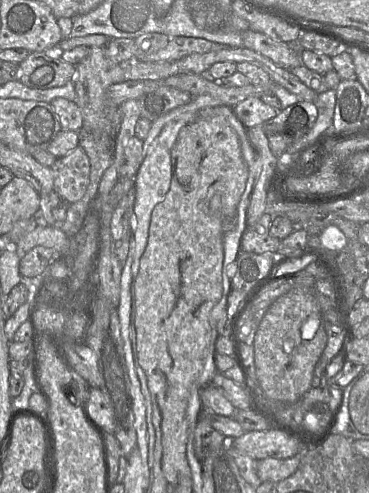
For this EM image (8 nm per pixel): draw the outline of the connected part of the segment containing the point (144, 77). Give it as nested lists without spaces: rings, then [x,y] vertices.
[[[91,47],[88,56],[76,66],[76,76],[73,79],[76,91],[76,103],[83,116],[83,128],[90,133],[109,133],[115,145],[118,105],[108,96],[108,88],[111,85],[126,80],[152,81],[164,79],[181,73],[202,74],[204,71],[208,71],[213,64],[226,61],[253,63],[265,70],[272,82],[283,86],[289,92],[297,95],[299,100],[316,103],[318,94],[293,75],[291,70],[280,67],[270,58],[245,47],[228,48],[202,54],[194,53],[175,61],[154,62],[134,60],[129,62],[129,64],[116,64],[112,62],[106,56],[106,47]]]

